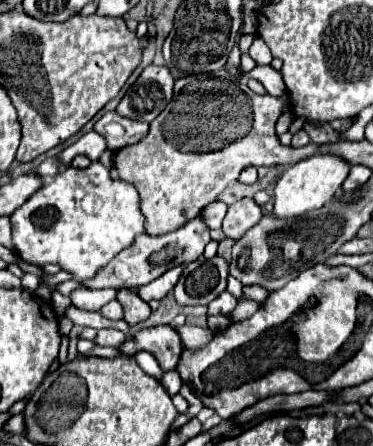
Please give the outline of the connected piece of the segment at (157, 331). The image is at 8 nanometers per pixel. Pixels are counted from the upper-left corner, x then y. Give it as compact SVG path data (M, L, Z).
M160 326L160 328L140 330L132 340L126 340L120 350L124 356L134 356L136 352L146 350L154 354L154 358L158 360L164 372L170 372L170 370L176 370L184 346L176 328Z

